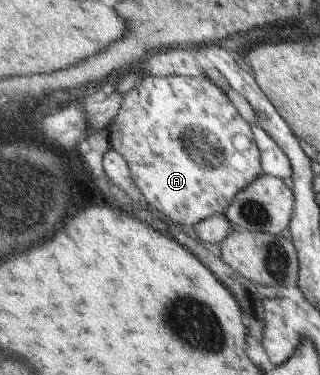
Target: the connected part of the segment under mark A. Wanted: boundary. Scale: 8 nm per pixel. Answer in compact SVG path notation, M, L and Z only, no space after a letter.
M144 74L137 85L125 93L121 111L110 125L107 139L129 162L131 184L143 191L153 209L180 225L195 227L205 218L225 214L235 196L263 174L254 129L235 109L225 90L205 75L160 78Z

